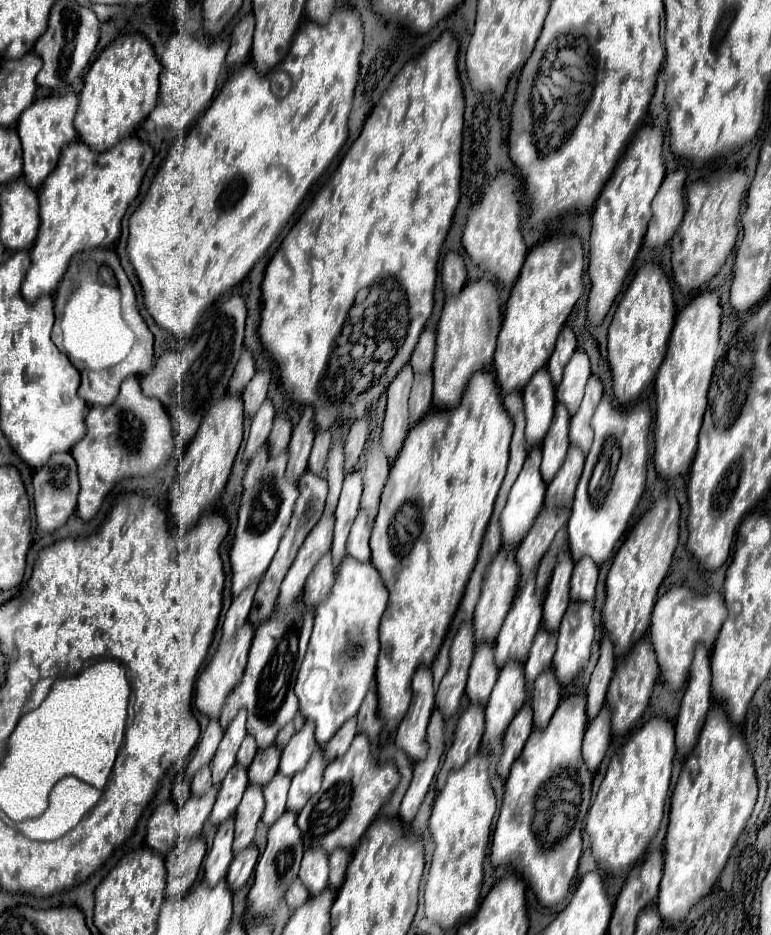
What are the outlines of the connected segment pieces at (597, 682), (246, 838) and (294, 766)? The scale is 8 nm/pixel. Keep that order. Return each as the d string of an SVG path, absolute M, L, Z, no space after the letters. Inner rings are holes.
M603 637L601 657L597 661L597 667L593 669L593 675L591 675L591 681L587 687L587 717L589 717L589 721L593 721L593 717L597 717L597 713L605 705L605 693L607 693L609 681L613 677L613 665L615 665L613 643L609 637Z
M249 785L235 813L235 843L233 851L243 851L253 843L257 823L263 813L263 787Z
M305 721L305 727L299 733L295 733L293 739L283 749L279 773L285 773L285 777L293 777L297 771L305 769L315 747L317 747L315 727L311 721Z

